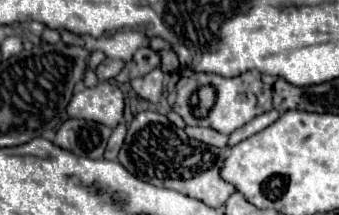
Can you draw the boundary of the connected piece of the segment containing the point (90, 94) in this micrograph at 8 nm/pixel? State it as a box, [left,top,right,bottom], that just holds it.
[66,81,124,127]

